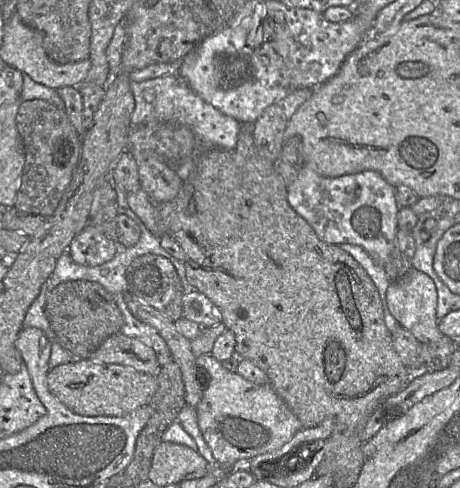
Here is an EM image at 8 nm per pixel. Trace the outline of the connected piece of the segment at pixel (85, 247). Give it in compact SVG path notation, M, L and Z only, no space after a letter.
M87 225L71 241L67 251L75 263L93 267L112 260L118 250L118 243L105 236L97 227Z

